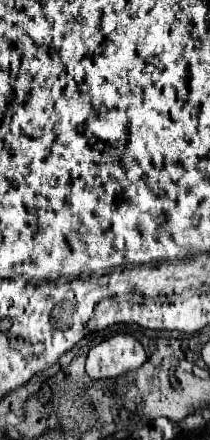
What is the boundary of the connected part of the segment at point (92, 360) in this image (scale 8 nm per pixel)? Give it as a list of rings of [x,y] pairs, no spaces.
[[[112,335],[94,345],[86,357],[86,373],[92,379],[118,377],[138,369],[146,359],[146,351],[132,335]]]

